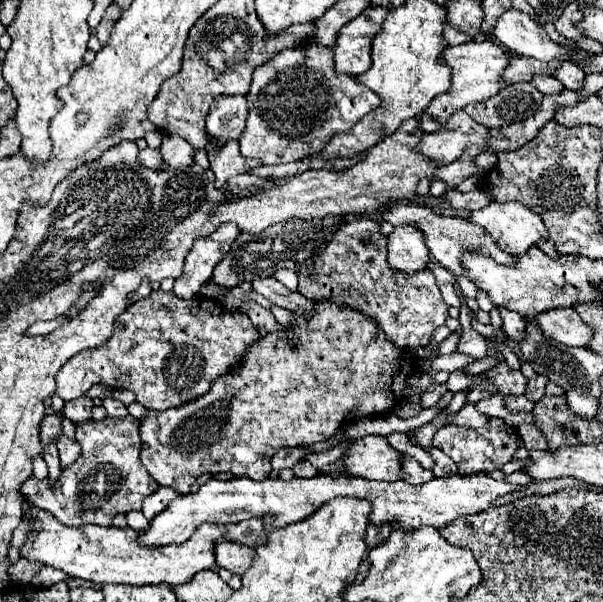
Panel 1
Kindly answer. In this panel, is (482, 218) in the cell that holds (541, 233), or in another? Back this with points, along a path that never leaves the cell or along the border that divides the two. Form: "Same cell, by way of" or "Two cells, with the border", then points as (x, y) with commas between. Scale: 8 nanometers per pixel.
Same cell, by way of (539, 227)

